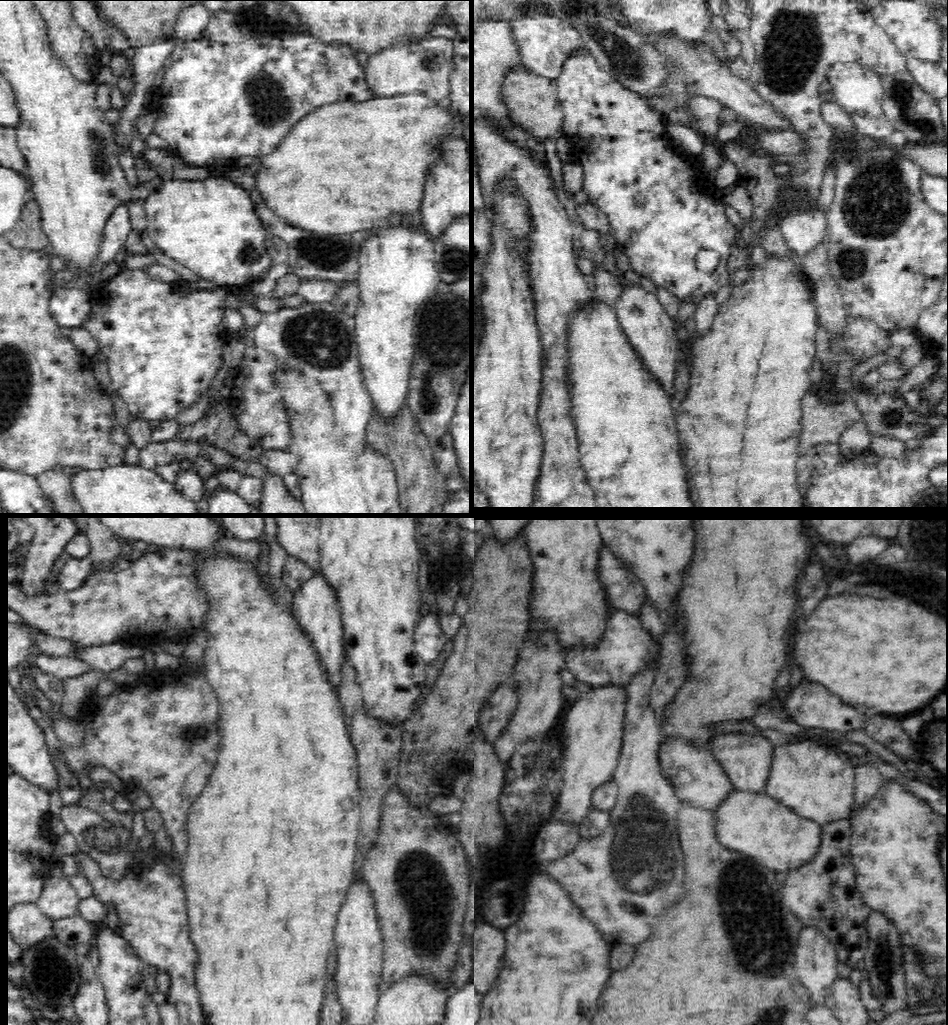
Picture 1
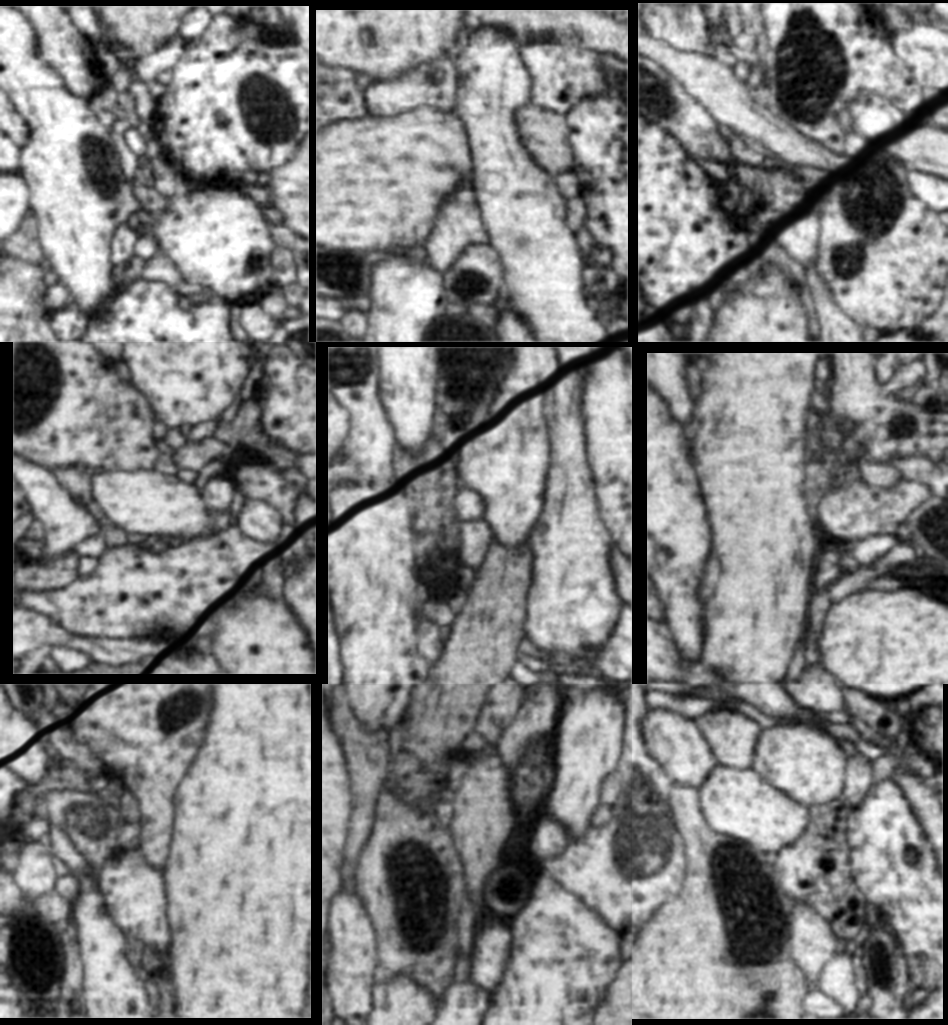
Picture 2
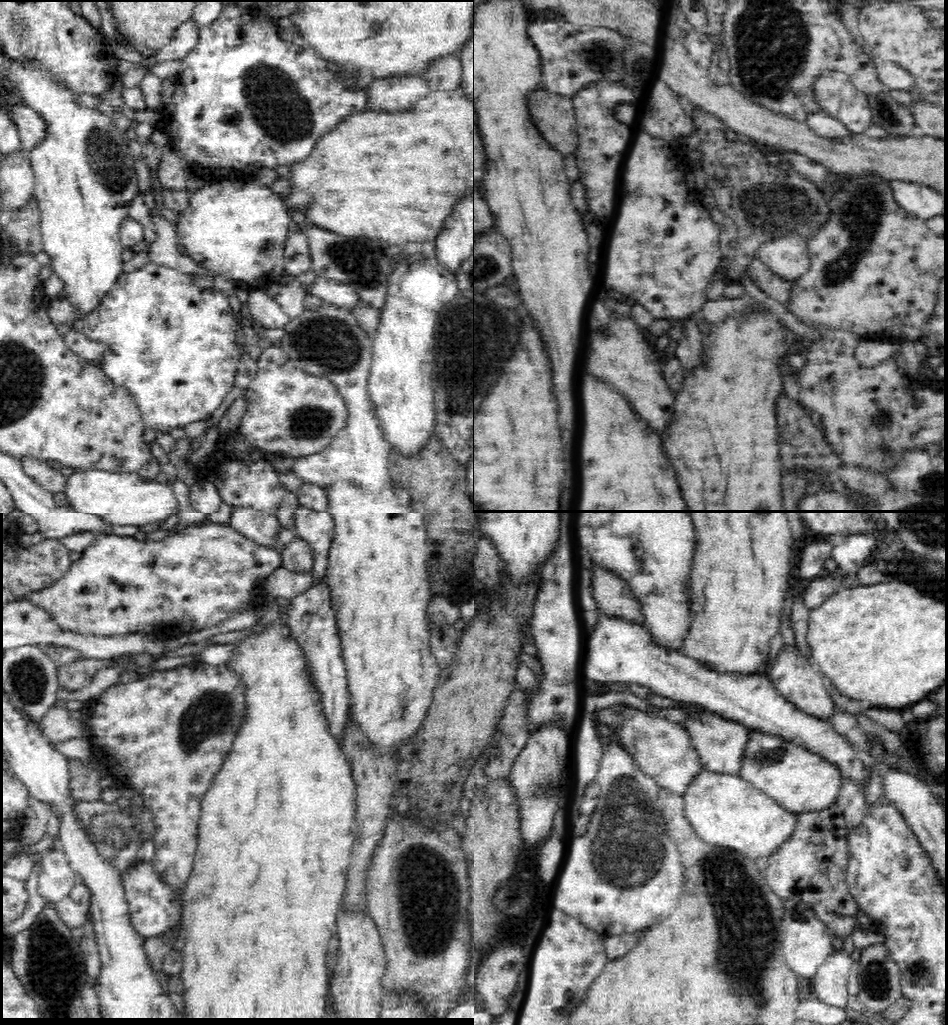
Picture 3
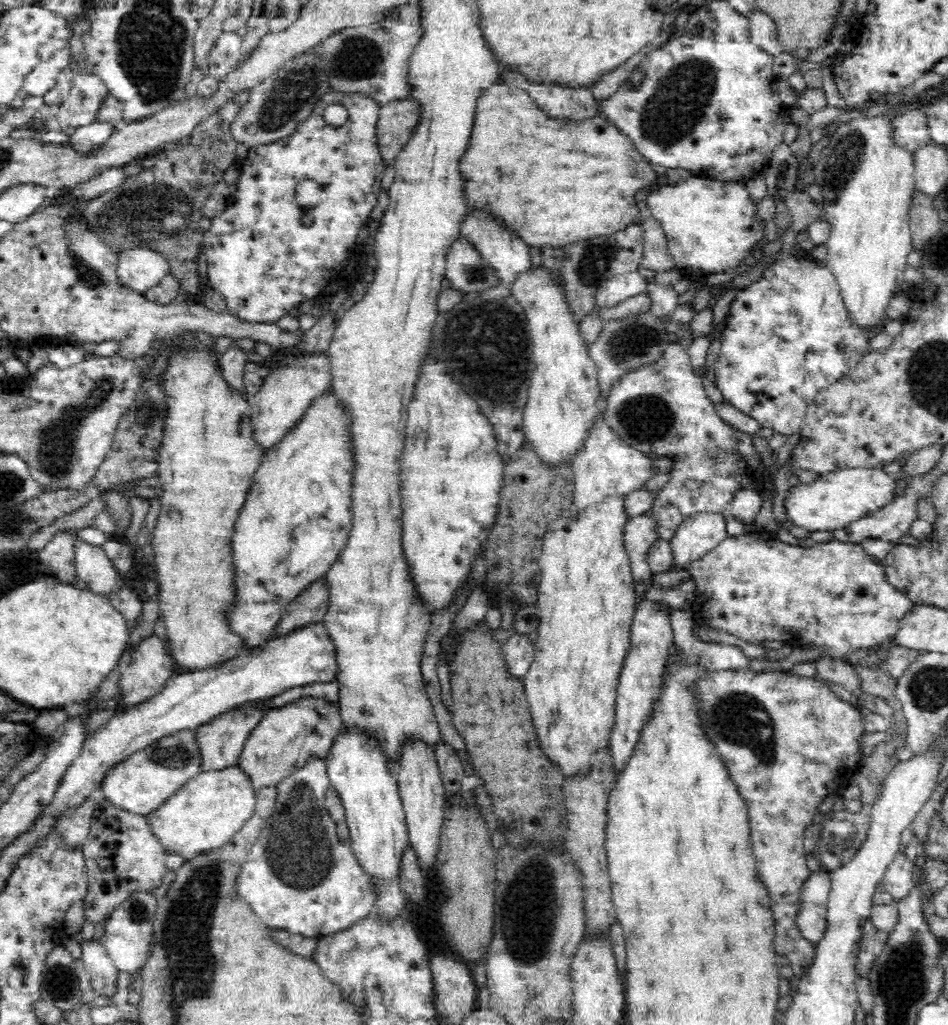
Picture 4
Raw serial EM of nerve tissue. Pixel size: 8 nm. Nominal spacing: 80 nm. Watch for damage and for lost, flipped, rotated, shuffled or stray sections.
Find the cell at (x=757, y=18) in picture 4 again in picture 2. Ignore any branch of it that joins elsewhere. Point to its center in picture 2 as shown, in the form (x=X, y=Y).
(x=147, y=69)

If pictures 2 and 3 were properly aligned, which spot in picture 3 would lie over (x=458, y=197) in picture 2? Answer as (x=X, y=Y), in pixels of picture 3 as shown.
(x=467, y=181)

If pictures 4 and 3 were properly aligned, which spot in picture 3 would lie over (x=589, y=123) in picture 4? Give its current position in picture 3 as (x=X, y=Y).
(x=366, y=126)

